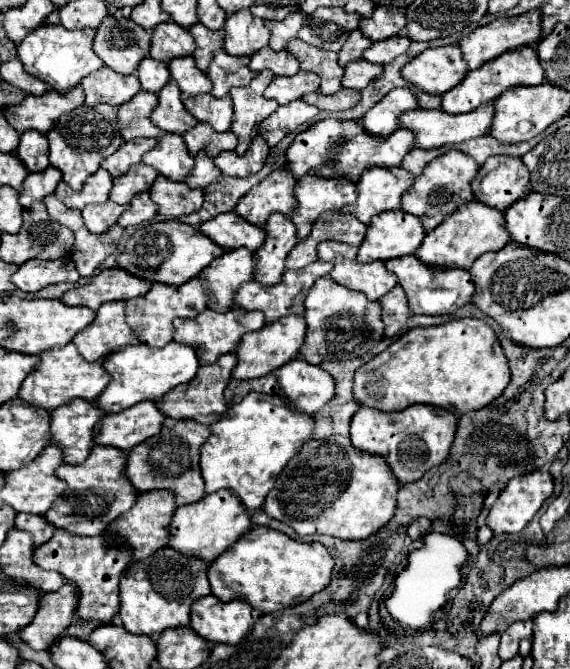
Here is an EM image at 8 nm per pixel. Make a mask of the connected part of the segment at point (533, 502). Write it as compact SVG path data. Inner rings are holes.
M534 470L532 474L524 474L520 478L512 478L504 492L500 492L498 500L490 506L488 512L488 526L494 530L494 534L516 534L522 532L524 526L532 520L532 516L542 508L542 504L546 502L546 498L550 498L554 490L554 478L550 472L546 470Z

